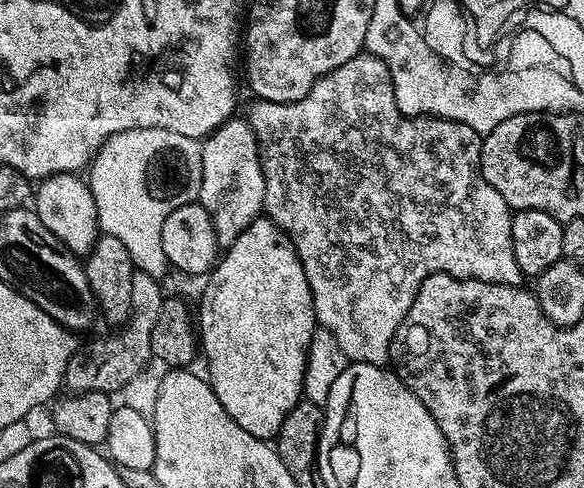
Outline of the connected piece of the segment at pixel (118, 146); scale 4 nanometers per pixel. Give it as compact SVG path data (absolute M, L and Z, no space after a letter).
M137 129L113 134L99 148L89 166L89 184L93 203L97 207L100 230L106 236L121 239L121 244L124 245L125 251L129 251L129 259L135 264L138 272L159 279L162 278L162 273L168 272L169 269L165 247L161 247L161 229L155 229L155 233L147 229L147 237L135 237L135 217L143 217L147 225L159 225L159 221L165 221L171 214L171 205L175 207L175 197L167 197L166 200L147 197L143 171L133 175L133 157L127 155L127 151L131 151L131 147L137 147L133 145L133 139L137 137L141 137L137 135Z

